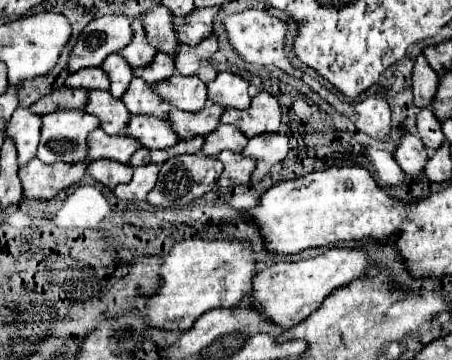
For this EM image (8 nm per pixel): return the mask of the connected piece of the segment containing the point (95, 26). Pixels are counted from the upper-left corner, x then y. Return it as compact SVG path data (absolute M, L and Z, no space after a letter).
M126 16L94 18L82 30L70 52L68 72L74 74L88 66L100 66L106 56L122 50L130 40L132 40L132 28Z

